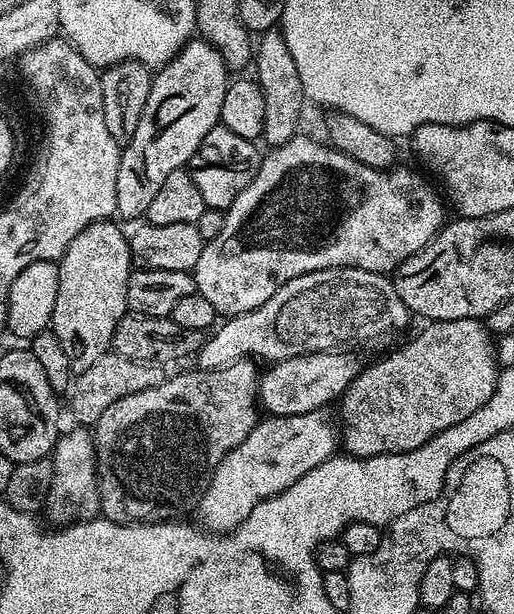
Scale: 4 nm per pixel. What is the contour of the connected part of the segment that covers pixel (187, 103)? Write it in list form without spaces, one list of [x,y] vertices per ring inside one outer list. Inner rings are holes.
[[[200,37],[189,41],[187,46],[167,66],[160,68],[152,78],[141,119],[131,140],[122,148],[119,171],[116,173],[115,201],[116,214],[125,219],[140,220],[147,205],[159,193],[159,188],[168,174],[182,170],[192,159],[203,138],[213,127],[218,126],[222,113],[223,96],[229,84],[229,68],[222,55],[210,43]]]

